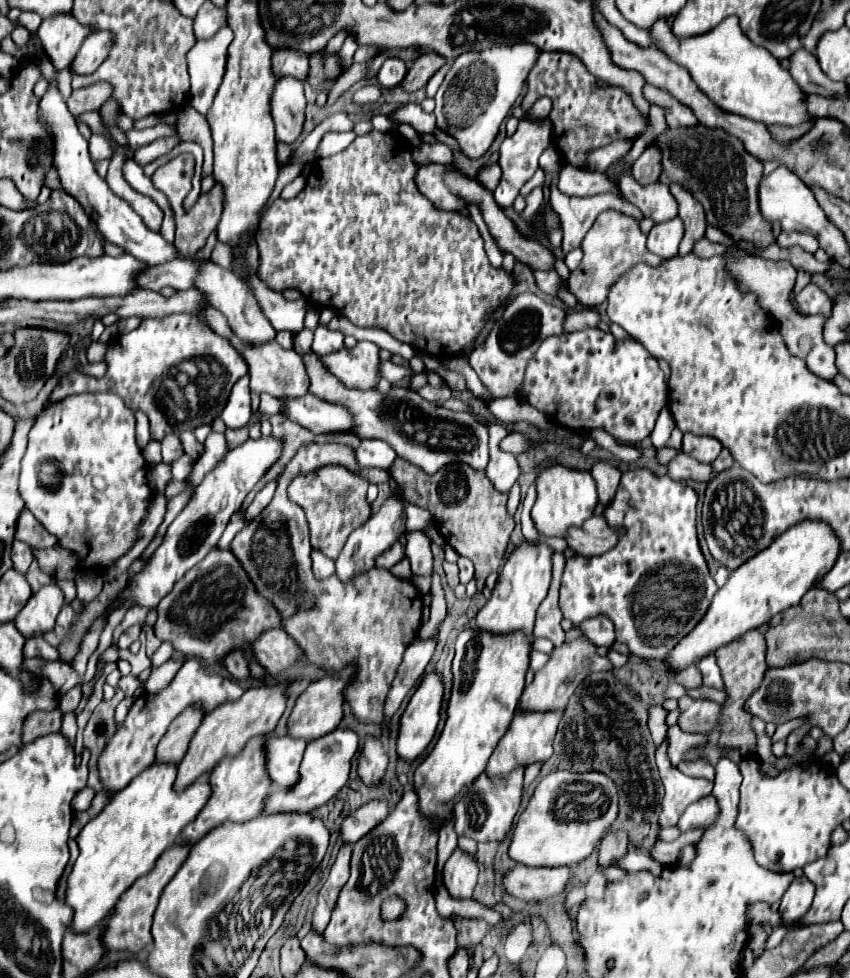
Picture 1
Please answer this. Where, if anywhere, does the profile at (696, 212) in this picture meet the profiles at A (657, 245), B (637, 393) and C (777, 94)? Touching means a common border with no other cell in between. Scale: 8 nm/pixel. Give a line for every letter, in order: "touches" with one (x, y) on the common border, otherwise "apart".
A: touches (683, 232)
B: apart
C: apart

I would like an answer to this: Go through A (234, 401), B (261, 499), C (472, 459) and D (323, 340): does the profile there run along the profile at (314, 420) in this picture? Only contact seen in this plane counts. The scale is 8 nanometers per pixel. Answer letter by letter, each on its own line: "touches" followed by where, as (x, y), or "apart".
A: apart
B: apart
C: touches (336, 403)
D: apart

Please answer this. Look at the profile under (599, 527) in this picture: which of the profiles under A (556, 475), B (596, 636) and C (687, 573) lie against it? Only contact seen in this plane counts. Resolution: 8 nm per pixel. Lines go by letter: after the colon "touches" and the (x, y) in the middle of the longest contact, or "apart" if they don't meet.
A: touches (577, 526)
B: apart
C: touches (611, 547)

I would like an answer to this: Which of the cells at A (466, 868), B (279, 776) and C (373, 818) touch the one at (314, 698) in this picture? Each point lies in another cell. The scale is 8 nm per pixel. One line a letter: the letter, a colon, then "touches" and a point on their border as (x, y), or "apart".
A: apart
B: touches (299, 738)
C: apart

